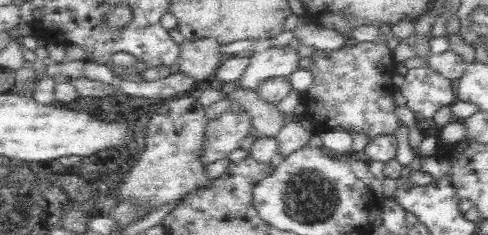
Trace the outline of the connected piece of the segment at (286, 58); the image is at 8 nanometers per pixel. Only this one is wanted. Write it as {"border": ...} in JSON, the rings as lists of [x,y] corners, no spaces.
{"border":[[[270,47],[262,53],[249,55],[250,65],[238,85],[242,90],[256,90],[257,86],[272,77],[288,78],[299,69],[300,55],[296,50],[284,47]]]}

